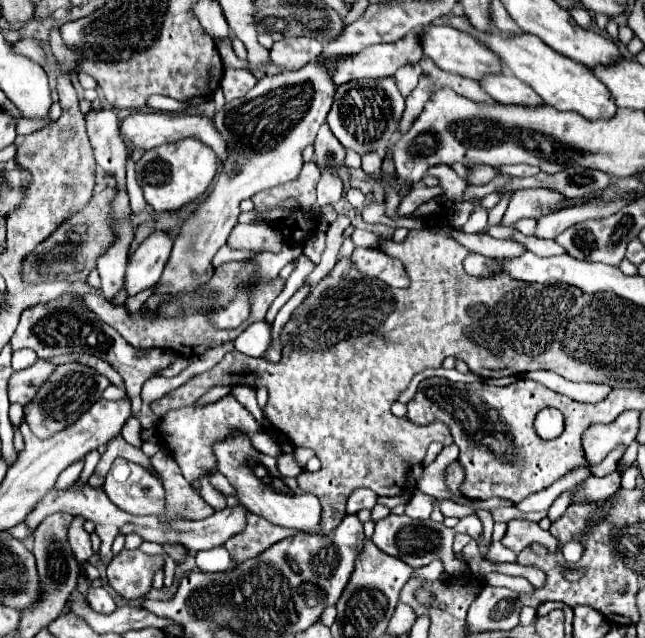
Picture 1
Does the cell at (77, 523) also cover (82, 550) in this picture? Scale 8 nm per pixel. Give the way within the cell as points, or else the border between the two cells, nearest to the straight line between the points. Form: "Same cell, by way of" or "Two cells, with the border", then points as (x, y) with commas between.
Same cell, by way of (73, 537)

